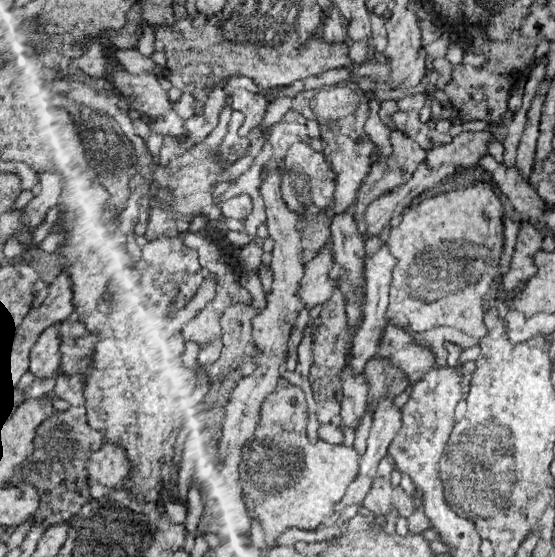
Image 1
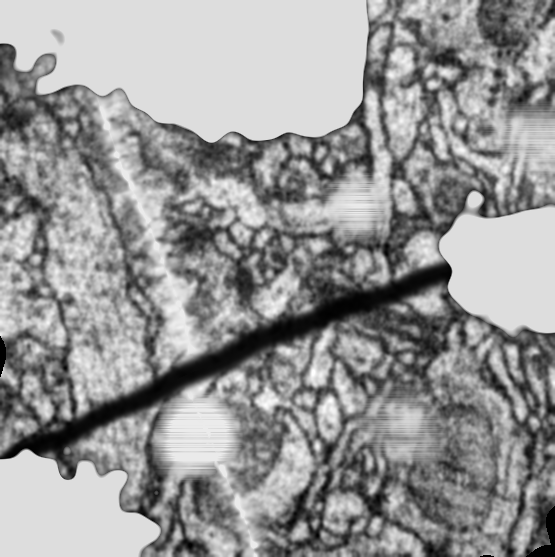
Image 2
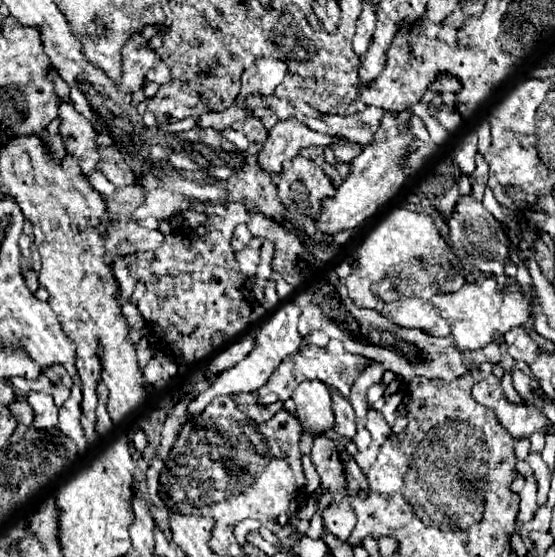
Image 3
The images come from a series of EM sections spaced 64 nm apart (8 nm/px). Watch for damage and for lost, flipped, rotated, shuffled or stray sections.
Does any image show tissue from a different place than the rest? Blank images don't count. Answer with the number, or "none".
none

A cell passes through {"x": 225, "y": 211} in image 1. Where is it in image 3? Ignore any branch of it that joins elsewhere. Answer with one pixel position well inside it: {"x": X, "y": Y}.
{"x": 241, "y": 237}

